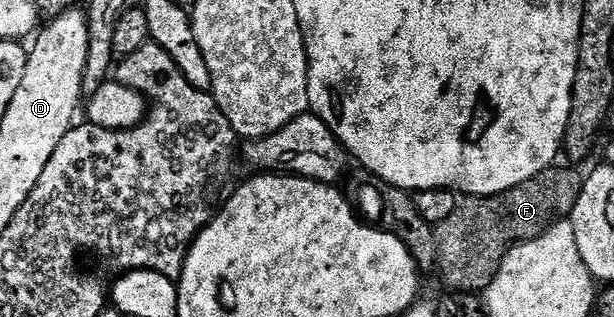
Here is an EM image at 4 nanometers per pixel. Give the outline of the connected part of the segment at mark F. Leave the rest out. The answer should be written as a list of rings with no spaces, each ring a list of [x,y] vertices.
[[[551,167],[543,173],[538,173],[532,179],[512,187],[508,191],[500,191],[496,195],[487,197],[463,196],[458,202],[456,211],[448,215],[440,224],[434,226],[434,238],[436,239],[436,251],[438,260],[436,262],[437,272],[442,272],[442,281],[447,285],[447,290],[454,293],[481,294],[496,279],[496,275],[502,266],[502,260],[508,255],[508,251],[515,245],[524,241],[531,241],[544,231],[563,219],[569,218],[576,207],[576,199],[580,199],[580,191],[584,180],[583,174],[578,174],[577,168],[558,169]]]

